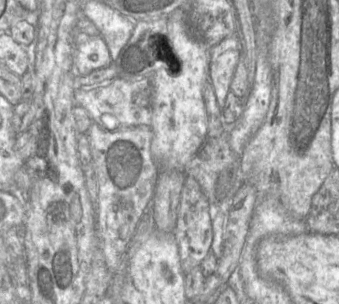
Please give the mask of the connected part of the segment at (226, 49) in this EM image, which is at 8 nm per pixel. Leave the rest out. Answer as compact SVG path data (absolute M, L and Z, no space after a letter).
M232 34L209 48L209 80L214 88L216 100L222 109L230 91L230 83L239 59L241 44L236 34Z

